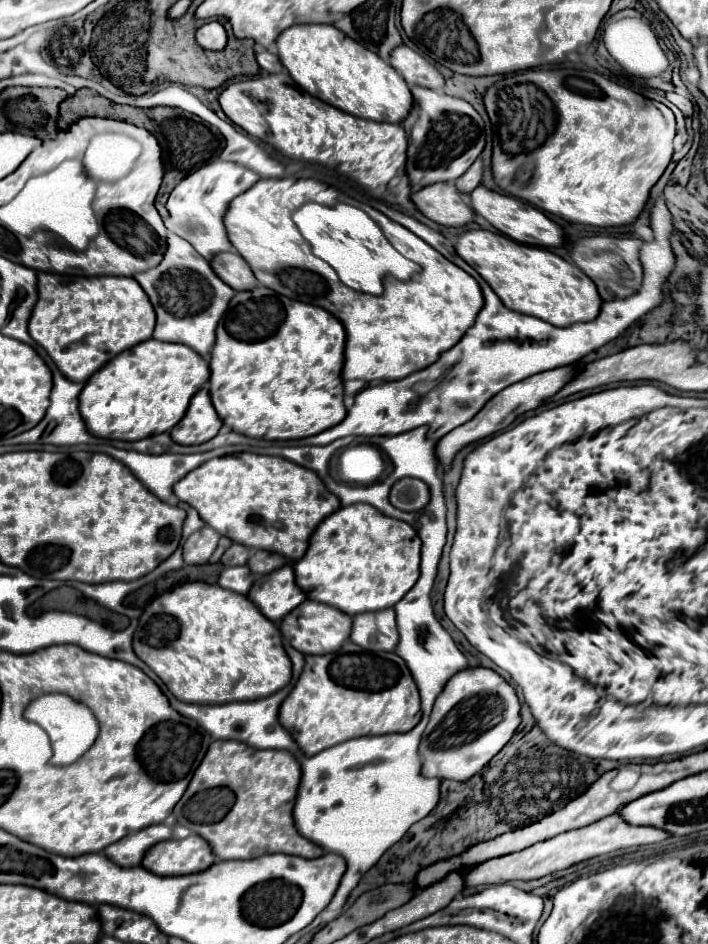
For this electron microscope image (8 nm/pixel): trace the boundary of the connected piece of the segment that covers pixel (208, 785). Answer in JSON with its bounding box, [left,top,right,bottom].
[173,740,323,860]

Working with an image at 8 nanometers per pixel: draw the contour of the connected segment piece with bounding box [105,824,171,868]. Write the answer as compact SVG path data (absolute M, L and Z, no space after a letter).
M155 824L149 828L143 828L135 834L129 834L115 844L105 848L105 854L119 866L139 866L141 858L145 856L145 850L153 846L155 842L163 842L171 838L171 826Z

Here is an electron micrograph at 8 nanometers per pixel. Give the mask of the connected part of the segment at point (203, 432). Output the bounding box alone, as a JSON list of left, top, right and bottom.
[171,388,221,446]

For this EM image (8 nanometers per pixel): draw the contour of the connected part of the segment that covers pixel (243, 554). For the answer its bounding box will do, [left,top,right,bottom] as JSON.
[221,544,249,566]

